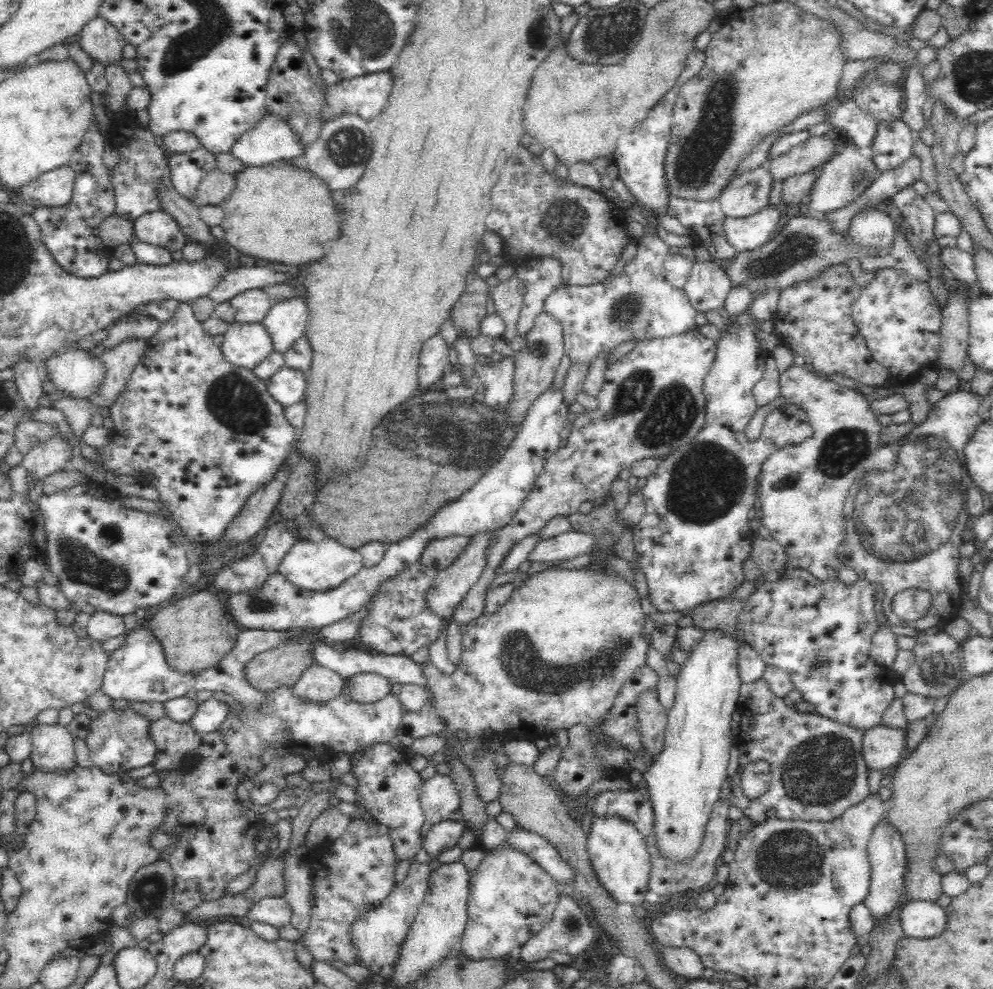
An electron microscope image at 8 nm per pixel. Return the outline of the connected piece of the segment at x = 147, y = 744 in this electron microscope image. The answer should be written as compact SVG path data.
M133 705L125 710L110 708L108 711L92 714L91 727L85 742L93 766L110 774L150 765L155 753L154 742L149 737L149 720L142 718Z

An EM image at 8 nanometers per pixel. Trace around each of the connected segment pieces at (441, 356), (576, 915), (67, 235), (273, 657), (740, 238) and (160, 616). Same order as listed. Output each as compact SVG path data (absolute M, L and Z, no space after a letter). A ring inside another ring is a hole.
M440 331L424 342L419 354L418 392L428 390L444 376L442 369L449 364L450 347Z
M560 894L552 920L544 925L544 928L527 940L518 952L520 962L536 962L548 957L550 950L558 950L574 957L583 952L594 940L595 925L590 920L590 915L581 906L580 902L572 895Z
M93 119L84 135L76 153L71 157L69 165L75 172L73 195L68 204L61 207L41 205L32 212L41 230L41 239L53 259L64 272L78 278L93 279L108 272L108 263L113 254L104 244L99 233L100 224L116 213L115 188L111 183L110 169L104 164L103 153L109 141Z
M300 636L276 648L254 655L243 670L246 682L258 691L269 691L282 685L294 685L311 665L312 644L318 641Z
M769 204L760 212L745 218L726 218L724 231L737 252L749 251L770 240L781 220L782 207Z
M206 589L191 591L157 607L141 625L162 645L163 656L170 670L181 673L200 671L218 664L242 631L225 610L221 593L214 595Z

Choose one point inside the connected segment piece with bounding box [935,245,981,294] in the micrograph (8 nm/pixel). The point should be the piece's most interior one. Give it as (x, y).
(960, 263)

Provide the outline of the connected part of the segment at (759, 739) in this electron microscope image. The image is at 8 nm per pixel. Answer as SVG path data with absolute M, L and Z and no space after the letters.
M763 677L742 683L739 690L739 764L744 766L756 759L766 761L771 767L771 783L768 790L754 800L744 796L740 786L735 786L728 796L731 806L741 808L753 823L772 816L827 821L840 816L849 806L868 796L869 768L861 753L864 730L786 706L783 698L772 692Z

